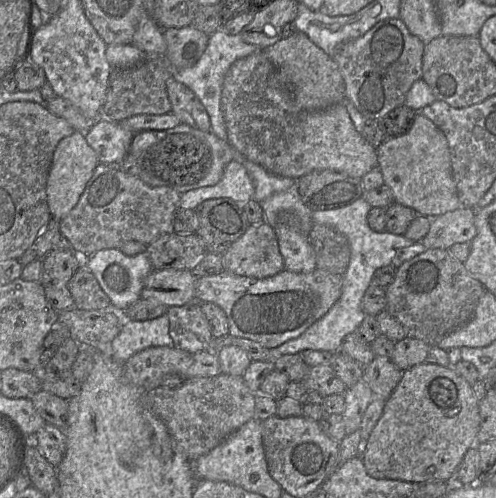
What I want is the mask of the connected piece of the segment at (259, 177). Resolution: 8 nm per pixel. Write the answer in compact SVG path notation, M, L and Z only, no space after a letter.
M234 152L234 159L246 168L254 185L253 200L258 203L274 194L288 190L295 183L292 178L268 172L260 165L247 160L239 152Z

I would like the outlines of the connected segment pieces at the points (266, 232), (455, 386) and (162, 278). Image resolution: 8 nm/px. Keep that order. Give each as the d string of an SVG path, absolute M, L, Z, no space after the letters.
M266 222L251 225L223 254L223 270L238 276L264 279L285 270L274 227Z
M423 362L402 372L395 390L385 401L383 413L363 443L361 458L369 476L405 482L453 481L467 450L476 445L480 427L479 401L472 385L451 365Z
M152 270L141 291L142 299L157 300L167 307L195 300L196 276L190 270Z

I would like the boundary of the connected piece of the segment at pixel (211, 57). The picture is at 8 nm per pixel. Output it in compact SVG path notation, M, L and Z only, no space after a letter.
M220 28L210 35L207 47L197 63L191 67L179 70L172 76L176 81L187 86L195 93L209 115L211 131L220 140L228 144L228 135L221 106L224 78L230 66L236 60L251 55L258 50L260 49L258 49L256 45L246 43L240 34L230 35Z

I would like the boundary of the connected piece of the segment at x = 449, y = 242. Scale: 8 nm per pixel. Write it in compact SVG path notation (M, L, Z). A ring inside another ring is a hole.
M459 208L435 218L431 218L427 235L421 241L426 249L449 249L458 243L470 243L476 235L475 209Z

